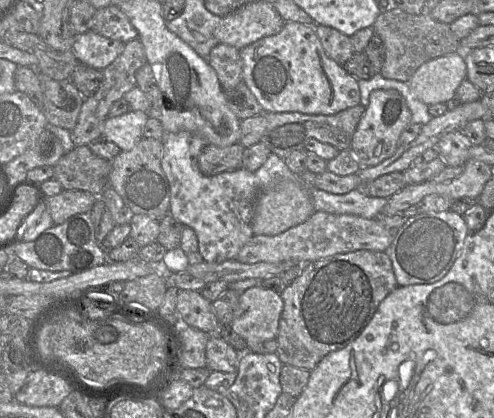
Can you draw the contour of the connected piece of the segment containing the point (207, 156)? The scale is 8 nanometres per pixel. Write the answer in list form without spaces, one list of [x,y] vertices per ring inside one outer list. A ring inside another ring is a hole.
[[[239,143],[228,147],[207,145],[198,158],[199,170],[206,176],[214,176],[239,169],[242,166],[244,149]]]

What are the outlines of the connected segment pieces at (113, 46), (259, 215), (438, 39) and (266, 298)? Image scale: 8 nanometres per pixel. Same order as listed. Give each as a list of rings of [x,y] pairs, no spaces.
[[[87,31],[75,37],[72,50],[83,64],[103,71],[124,51],[125,43]]]
[[[283,181],[261,191],[254,215],[254,236],[275,236],[305,222],[314,214],[314,206],[307,189],[292,181]]]
[[[395,8],[380,13],[372,28],[384,45],[384,63],[380,75],[386,79],[408,82],[415,71],[427,61],[451,53],[463,57],[460,40],[451,32],[449,25],[434,20],[428,12],[410,15]]]
[[[261,286],[248,288],[239,297],[231,327],[245,340],[247,347],[255,347],[263,341],[276,339],[283,307],[284,302],[280,292]]]

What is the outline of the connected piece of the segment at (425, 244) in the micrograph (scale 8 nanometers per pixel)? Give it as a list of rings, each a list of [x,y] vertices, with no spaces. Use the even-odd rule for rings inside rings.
[[[451,211],[418,213],[406,220],[385,251],[391,259],[398,286],[434,283],[443,278],[459,255],[469,229],[463,216]]]

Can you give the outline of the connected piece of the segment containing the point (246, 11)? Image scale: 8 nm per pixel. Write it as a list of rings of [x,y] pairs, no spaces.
[[[249,2],[225,17],[215,28],[213,35],[219,43],[242,50],[257,40],[278,34],[285,21],[274,3]]]

